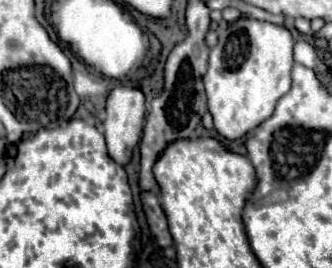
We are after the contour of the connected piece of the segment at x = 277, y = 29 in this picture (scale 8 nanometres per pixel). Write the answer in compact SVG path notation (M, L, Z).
M243 18L245 24L229 24L229 28L219 34L217 44L211 48L209 54L209 68L203 76L209 114L213 116L213 126L217 136L225 142L239 140L255 130L261 122L265 122L281 96L285 96L291 88L291 66L293 66L293 36L285 26L275 26L267 22L257 22L251 18Z

